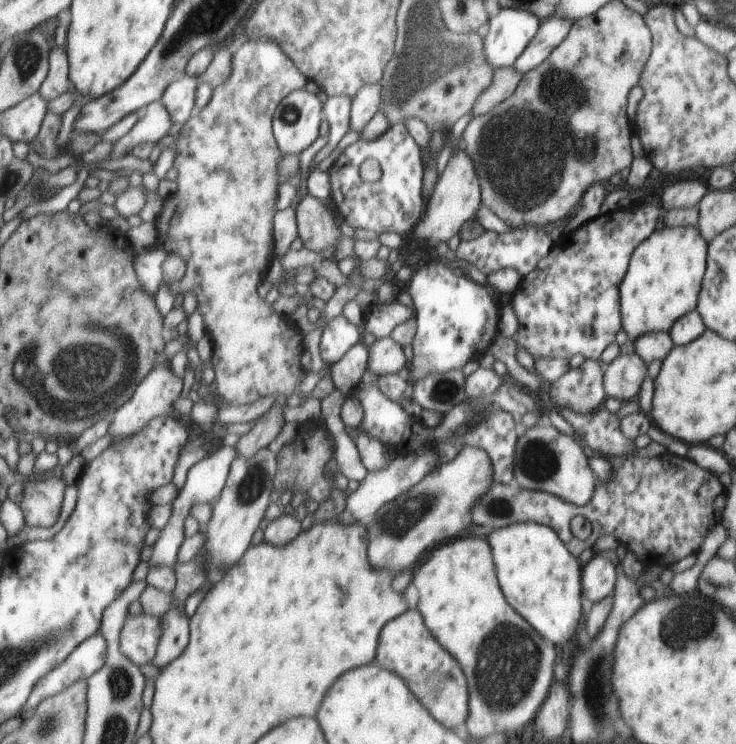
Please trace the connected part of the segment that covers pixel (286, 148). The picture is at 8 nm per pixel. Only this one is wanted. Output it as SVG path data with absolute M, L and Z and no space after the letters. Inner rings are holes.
M294 90L279 104L273 117L274 139L283 156L298 155L317 138L321 104L307 90Z

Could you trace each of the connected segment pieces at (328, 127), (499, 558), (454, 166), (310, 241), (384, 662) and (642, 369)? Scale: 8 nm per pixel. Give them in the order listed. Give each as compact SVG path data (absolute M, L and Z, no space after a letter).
M347 96L327 97L327 100L325 100L323 109L326 116L325 134L327 135L327 143L315 153L309 162L306 172L307 178L318 163L336 147L337 142L341 140L343 135L349 131L350 100L351 98Z
M519 521L505 528L493 529L486 537L491 549L497 584L505 602L514 608L515 612L522 616L523 620L526 620L527 624L539 633L539 636L543 637L543 640L549 640L555 646L569 642L569 638L573 636L581 620L581 582L579 582L581 574L579 574L579 564L575 556L562 543L558 533L547 525Z
M463 148L452 152L449 156L441 176L433 186L433 192L427 200L427 208L423 213L423 220L413 230L413 242L419 247L433 247L436 242L446 242L459 232L459 228L475 216L475 210L479 206L479 186L477 176L473 172L473 164L470 157L465 154Z
M307 193L297 200L294 213L297 236L307 250L319 253L339 242L341 234L331 218L331 214L312 195Z
M407 609L399 615L399 620L390 621L387 632L383 632L383 640L379 640L379 656L375 656L379 666L397 674L433 720L438 720L445 728L462 727L470 698L462 668L433 640L417 610Z
M635 352L619 354L607 365L603 388L606 388L608 397L616 398L620 402L629 401L637 397L645 376L647 364Z

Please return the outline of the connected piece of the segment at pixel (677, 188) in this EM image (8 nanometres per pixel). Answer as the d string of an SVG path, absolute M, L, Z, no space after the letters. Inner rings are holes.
M697 179L679 180L663 190L659 204L665 212L673 208L691 208L707 191L705 184Z

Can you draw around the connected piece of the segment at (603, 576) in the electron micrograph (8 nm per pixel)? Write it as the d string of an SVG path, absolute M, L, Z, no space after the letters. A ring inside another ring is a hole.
M593 554L583 566L583 596L599 602L611 594L615 584L615 566L602 555Z

